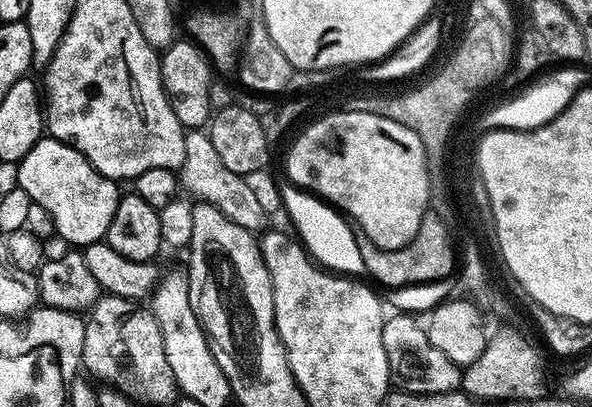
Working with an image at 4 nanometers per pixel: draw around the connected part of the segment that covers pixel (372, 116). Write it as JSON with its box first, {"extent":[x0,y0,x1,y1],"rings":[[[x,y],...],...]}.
{"extent":[288,108,424,246],"rings":[[[351,108],[337,109],[325,113],[316,126],[308,126],[292,142],[288,150],[288,178],[291,185],[309,191],[318,198],[331,204],[347,216],[370,240],[379,246],[401,246],[412,238],[416,222],[420,222],[420,213],[424,211],[424,157],[420,142],[385,122],[384,116],[374,112],[358,112]]]}

